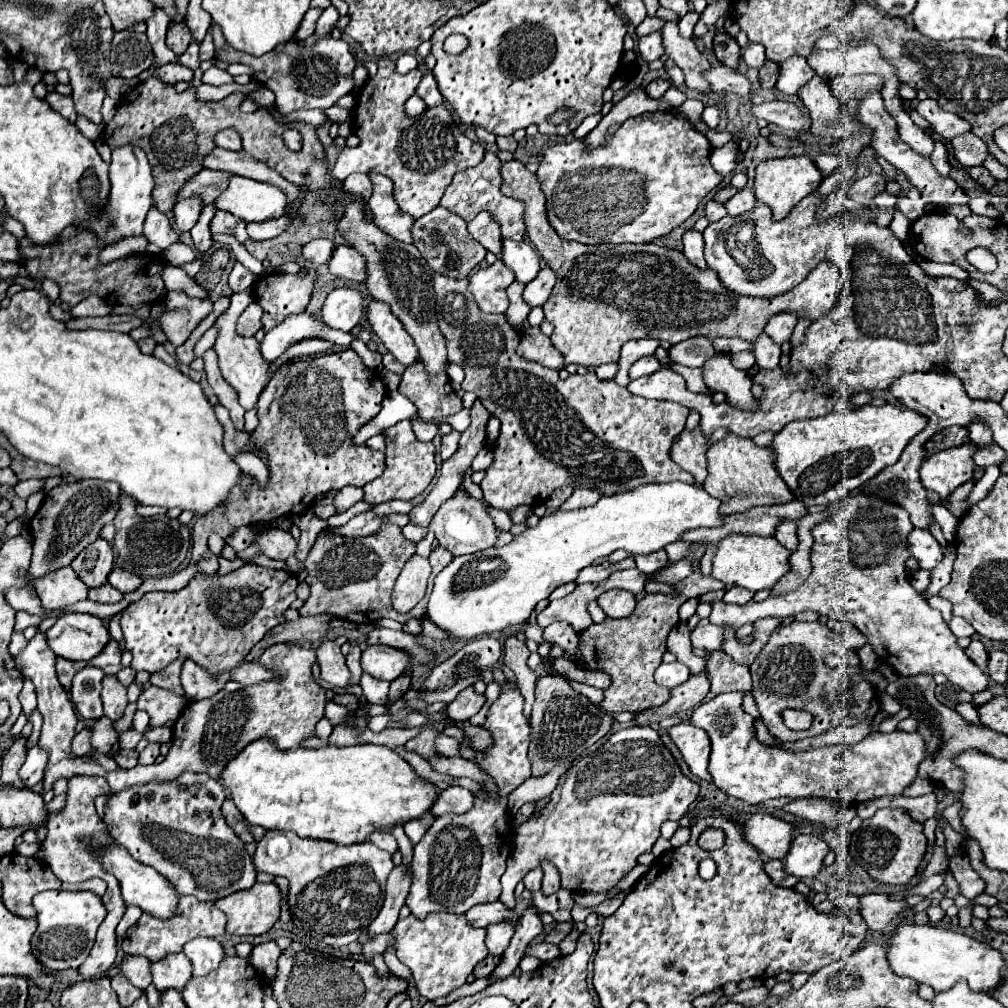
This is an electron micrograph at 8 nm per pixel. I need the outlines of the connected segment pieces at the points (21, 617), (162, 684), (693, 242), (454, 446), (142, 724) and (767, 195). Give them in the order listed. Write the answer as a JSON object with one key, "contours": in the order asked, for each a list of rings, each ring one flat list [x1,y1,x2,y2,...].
{"contours":[[[16,612,16,630,24,630,28,626,38,626,46,616,32,616,28,612]],[[180,656,174,662,170,662,166,668,154,672,150,676,150,684,158,686,158,688,166,688,172,690,176,694,182,694,182,686,180,686,180,672,182,672,182,664,188,660,188,656]],[[688,230,684,236,684,256,694,264,698,266,700,270,706,270,706,262,704,262,704,240,702,240,702,234,696,232,696,230]],[[452,430,446,436,442,436,442,450,440,450,442,460,448,460,448,458,452,458,456,454,456,450,458,450,458,438,460,438,460,432,456,432,456,430]],[[137,710,134,715,132,727,139,733,145,733,148,728,149,717,148,714,143,710]],[[794,156,794,158,778,158,778,160,762,162,756,168,754,190,758,202,772,208,772,218,782,220,802,198,812,194,820,186,820,182,822,182,822,174,812,160,808,156]]]}

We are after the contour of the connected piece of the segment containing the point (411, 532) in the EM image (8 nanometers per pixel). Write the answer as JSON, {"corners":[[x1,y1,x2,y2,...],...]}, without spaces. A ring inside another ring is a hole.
{"corners":[[408,523,402,528,402,534,405,538,417,543,425,538,428,533,428,529,420,526,416,526,412,523]]}

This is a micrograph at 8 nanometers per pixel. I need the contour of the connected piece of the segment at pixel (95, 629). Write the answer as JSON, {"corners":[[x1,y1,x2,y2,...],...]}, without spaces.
{"corners":[[64,614,46,632,50,650,64,660,92,660,110,640,106,624,92,614]]}

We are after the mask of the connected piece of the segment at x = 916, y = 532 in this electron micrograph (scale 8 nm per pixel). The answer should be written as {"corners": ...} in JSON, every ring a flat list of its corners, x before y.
{"corners":[[914,528,906,538,906,550,918,560,922,570,932,570,942,560,942,546,932,534,928,534,928,530]]}

